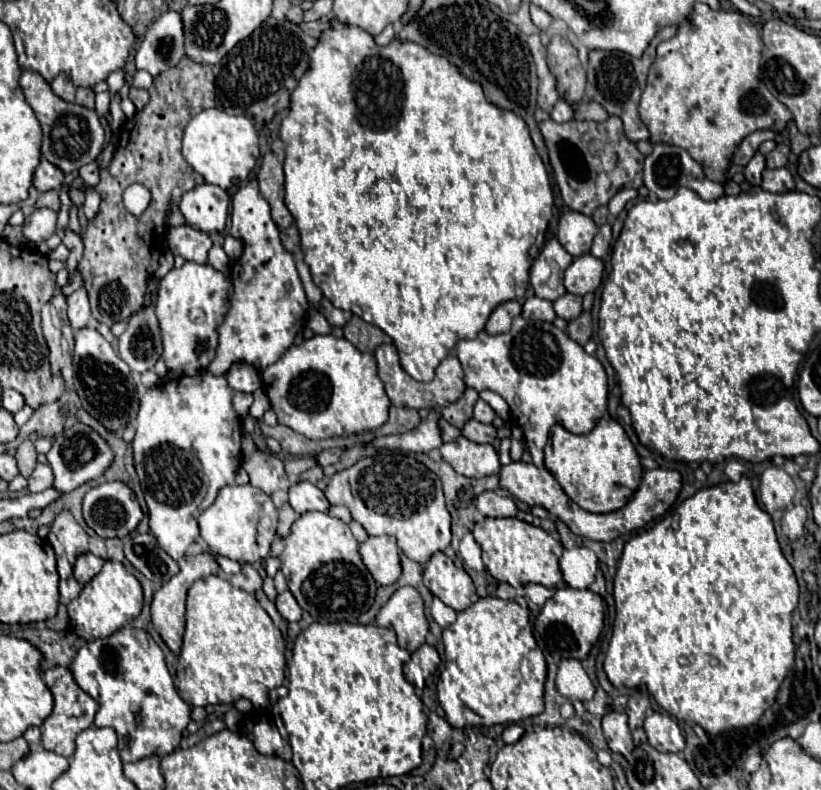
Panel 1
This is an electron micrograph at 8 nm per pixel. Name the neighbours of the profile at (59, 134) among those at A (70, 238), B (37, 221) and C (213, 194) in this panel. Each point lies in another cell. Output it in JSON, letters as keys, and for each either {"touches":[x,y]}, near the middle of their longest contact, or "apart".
{"A":"apart","B":"apart","C":"apart"}

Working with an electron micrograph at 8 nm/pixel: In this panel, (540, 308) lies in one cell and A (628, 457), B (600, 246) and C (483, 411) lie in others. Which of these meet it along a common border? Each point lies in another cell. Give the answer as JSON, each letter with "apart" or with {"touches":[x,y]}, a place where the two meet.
{"A":"apart","B":"apart","C":"apart"}

